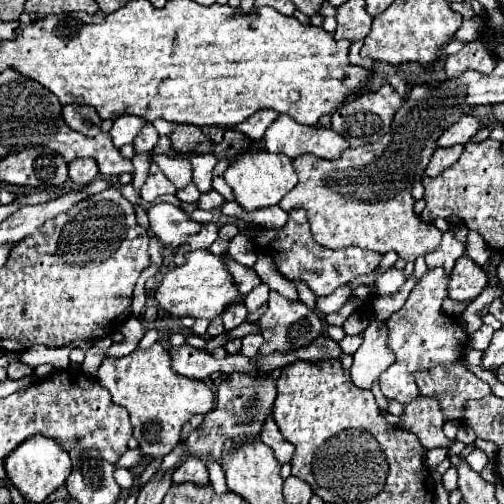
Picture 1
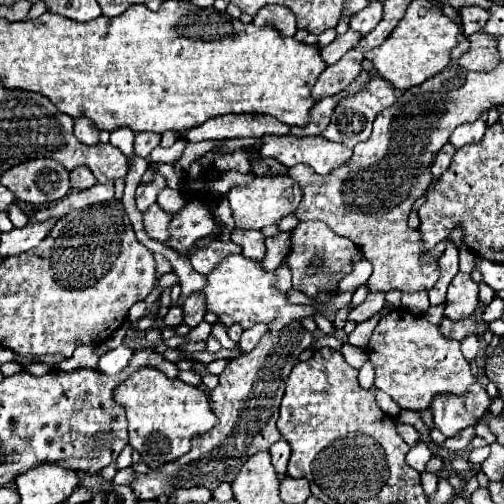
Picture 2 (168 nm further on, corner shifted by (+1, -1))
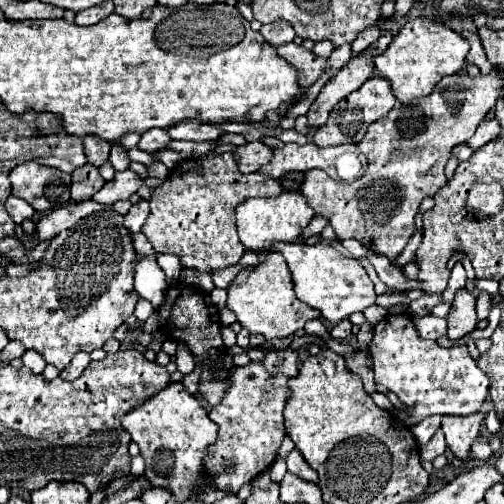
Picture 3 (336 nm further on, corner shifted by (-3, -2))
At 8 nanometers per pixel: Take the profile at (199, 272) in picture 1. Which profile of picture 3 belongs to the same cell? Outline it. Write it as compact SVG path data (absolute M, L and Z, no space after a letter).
M270 252L266 260L258 262L258 268L244 268L244 272L236 276L234 284L230 284L226 292L226 308L236 314L236 322L240 322L252 334L264 334L266 340L294 336L298 330L304 328L308 320L322 316L316 308L310 308L308 304L302 304L296 298L290 270L286 268L286 260L278 252Z

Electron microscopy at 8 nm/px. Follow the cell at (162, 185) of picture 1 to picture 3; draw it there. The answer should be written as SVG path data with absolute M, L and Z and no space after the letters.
M140 198L140 202L134 204L130 208L130 212L124 216L124 226L132 234L138 234L140 228L142 228L142 224L144 224L144 220L148 218L148 214L150 214L150 202L146 198Z

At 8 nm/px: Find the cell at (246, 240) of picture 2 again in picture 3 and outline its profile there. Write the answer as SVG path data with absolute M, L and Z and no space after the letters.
M302 242L274 244L274 252L280 252L286 258L288 268L294 278L296 296L304 304L320 310L328 322L340 322L340 320L348 318L352 312L366 310L376 300L374 284L368 278L362 264L354 258L344 256L330 242L318 242L314 246L308 246Z

